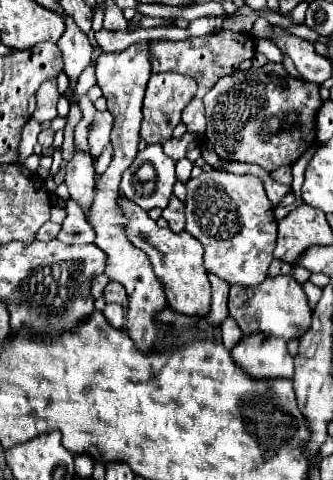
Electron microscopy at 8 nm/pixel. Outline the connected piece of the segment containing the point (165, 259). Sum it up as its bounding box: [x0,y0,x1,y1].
[119,197,211,317]

